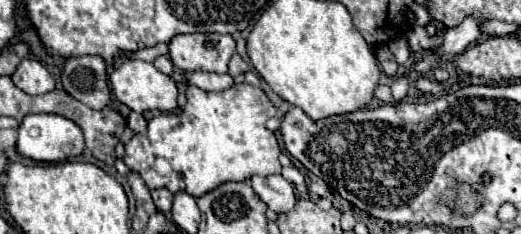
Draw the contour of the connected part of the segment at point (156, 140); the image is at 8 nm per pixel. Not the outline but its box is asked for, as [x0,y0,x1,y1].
[125,84,279,198]

